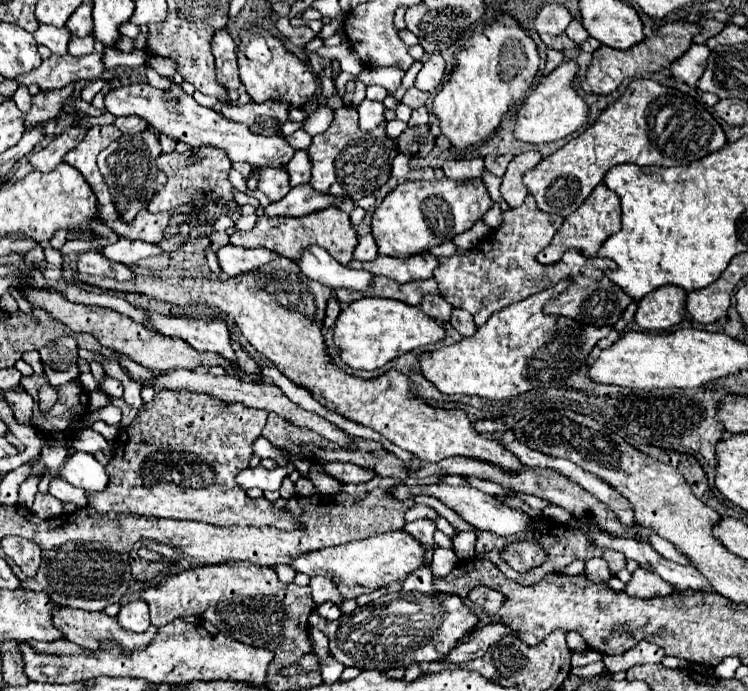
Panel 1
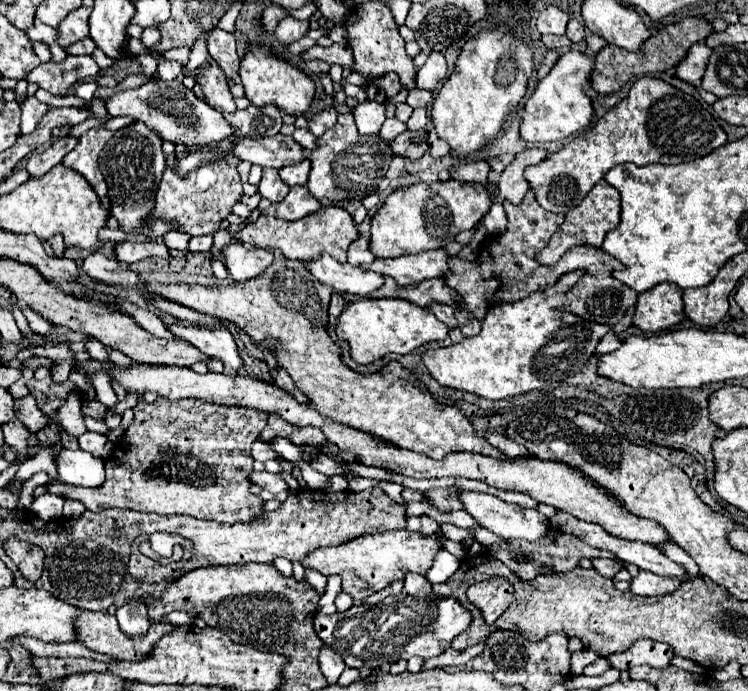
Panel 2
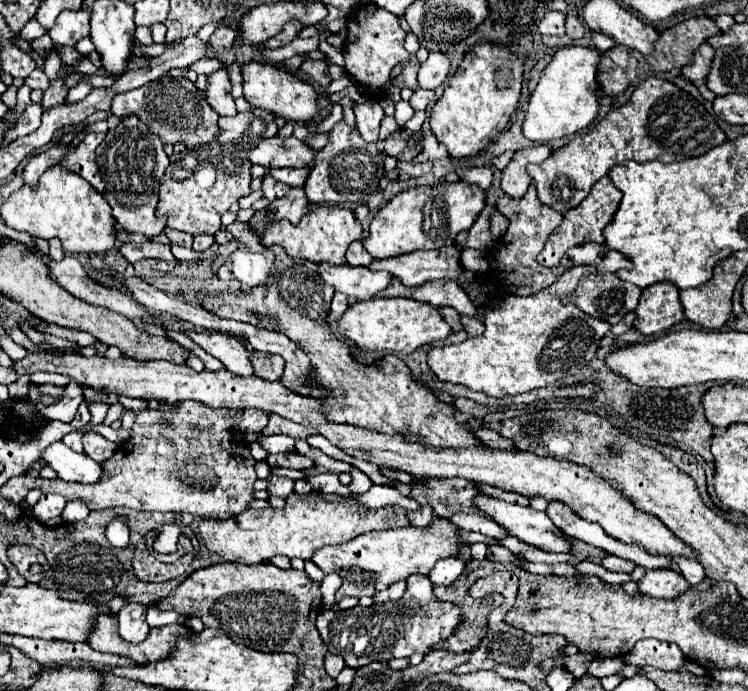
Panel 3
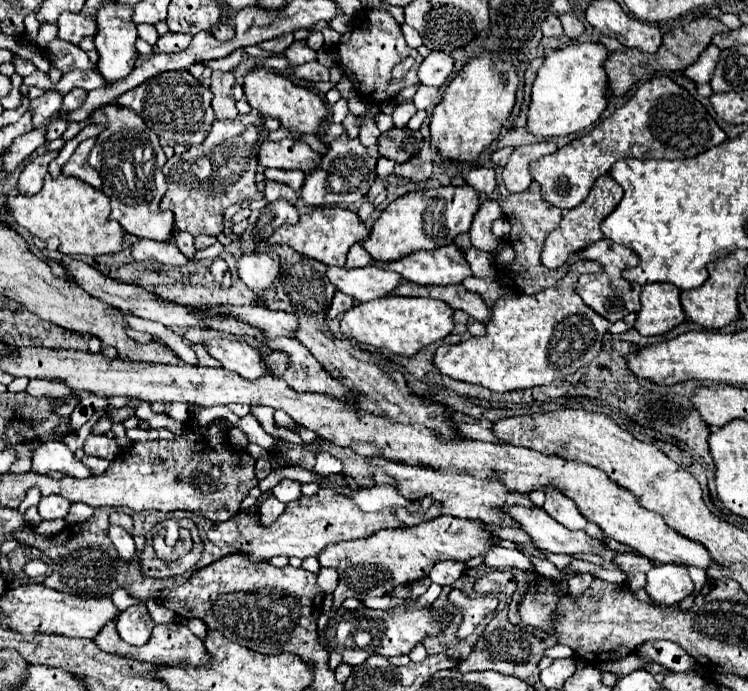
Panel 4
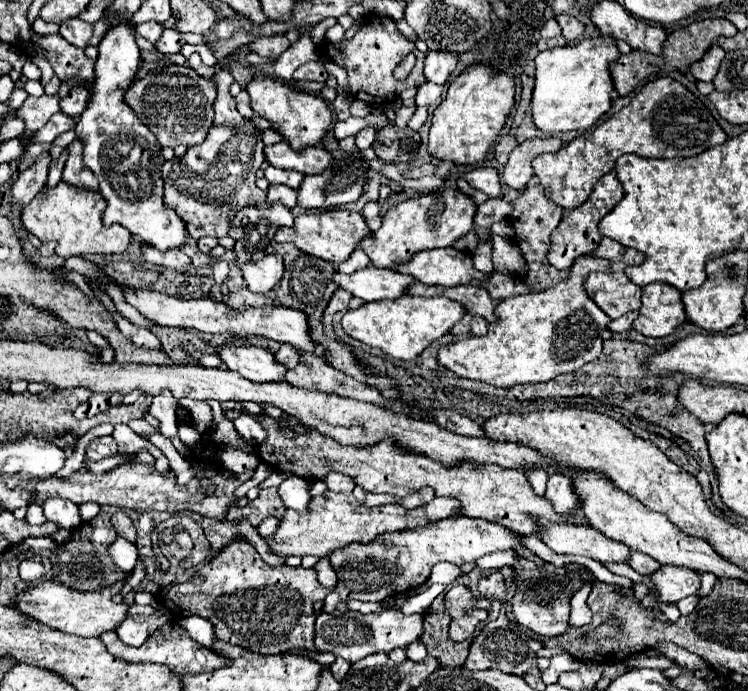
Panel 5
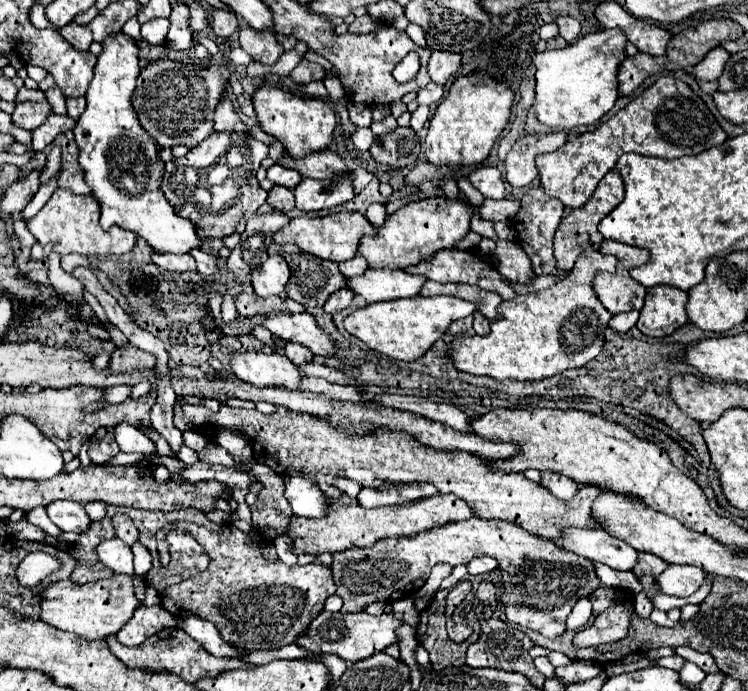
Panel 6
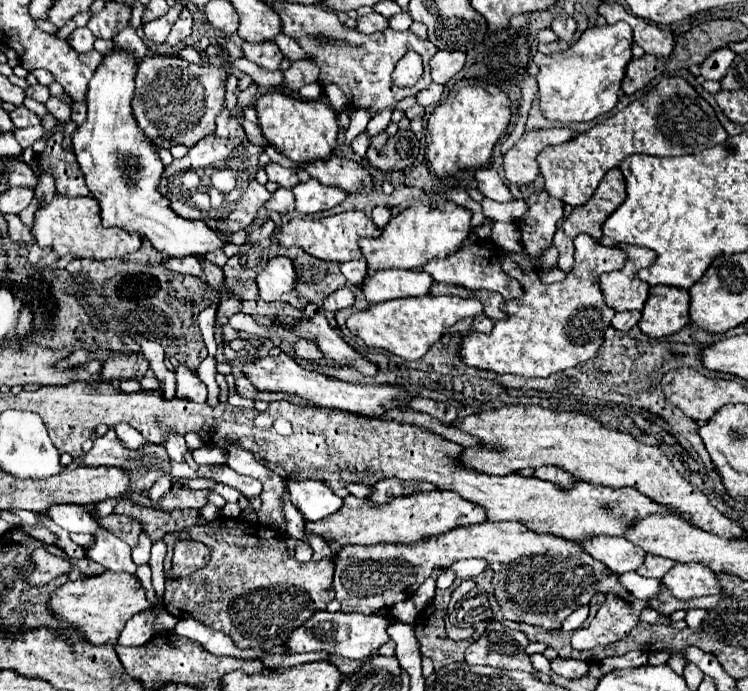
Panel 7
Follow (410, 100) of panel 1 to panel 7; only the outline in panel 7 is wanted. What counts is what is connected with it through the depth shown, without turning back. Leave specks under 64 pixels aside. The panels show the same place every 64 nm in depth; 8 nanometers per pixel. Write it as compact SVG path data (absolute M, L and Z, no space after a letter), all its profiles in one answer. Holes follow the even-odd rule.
M432 82L428 88L424 88L424 90L420 90L416 94L416 102L420 106L424 106L424 108L432 108L432 106L436 106L442 100L442 92L444 92L444 86Z

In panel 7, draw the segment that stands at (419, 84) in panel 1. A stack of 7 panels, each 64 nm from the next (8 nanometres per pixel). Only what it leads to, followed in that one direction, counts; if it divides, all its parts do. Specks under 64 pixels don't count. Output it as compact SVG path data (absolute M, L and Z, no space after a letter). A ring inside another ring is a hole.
M438 50L430 58L430 70L432 70L432 80L436 84L446 84L454 74L458 74L464 66L466 54L464 52L448 52L448 50Z

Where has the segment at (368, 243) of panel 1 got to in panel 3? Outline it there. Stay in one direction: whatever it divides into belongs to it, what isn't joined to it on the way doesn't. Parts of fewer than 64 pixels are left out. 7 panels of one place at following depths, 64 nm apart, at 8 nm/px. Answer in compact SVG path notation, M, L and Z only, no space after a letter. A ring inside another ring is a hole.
M356 240L356 242L350 244L350 248L346 252L346 262L350 266L368 266L372 260L374 258L368 254L368 250L364 248L364 244L360 240Z

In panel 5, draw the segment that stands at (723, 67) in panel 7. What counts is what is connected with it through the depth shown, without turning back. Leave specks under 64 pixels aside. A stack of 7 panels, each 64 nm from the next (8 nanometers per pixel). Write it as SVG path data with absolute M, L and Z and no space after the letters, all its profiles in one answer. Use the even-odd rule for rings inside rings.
M716 44L704 54L702 60L698 60L696 64L690 66L690 72L696 80L702 80L702 82L712 82L716 72L718 72L718 66L724 58L724 50L720 50Z

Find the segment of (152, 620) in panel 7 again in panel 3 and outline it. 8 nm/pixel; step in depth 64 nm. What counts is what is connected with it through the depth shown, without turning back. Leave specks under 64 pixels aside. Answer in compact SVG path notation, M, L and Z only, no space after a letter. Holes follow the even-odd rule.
M126 604L118 612L118 622L120 622L120 636L128 642L142 642L148 636L148 622L146 622L146 610L148 606L144 604Z

